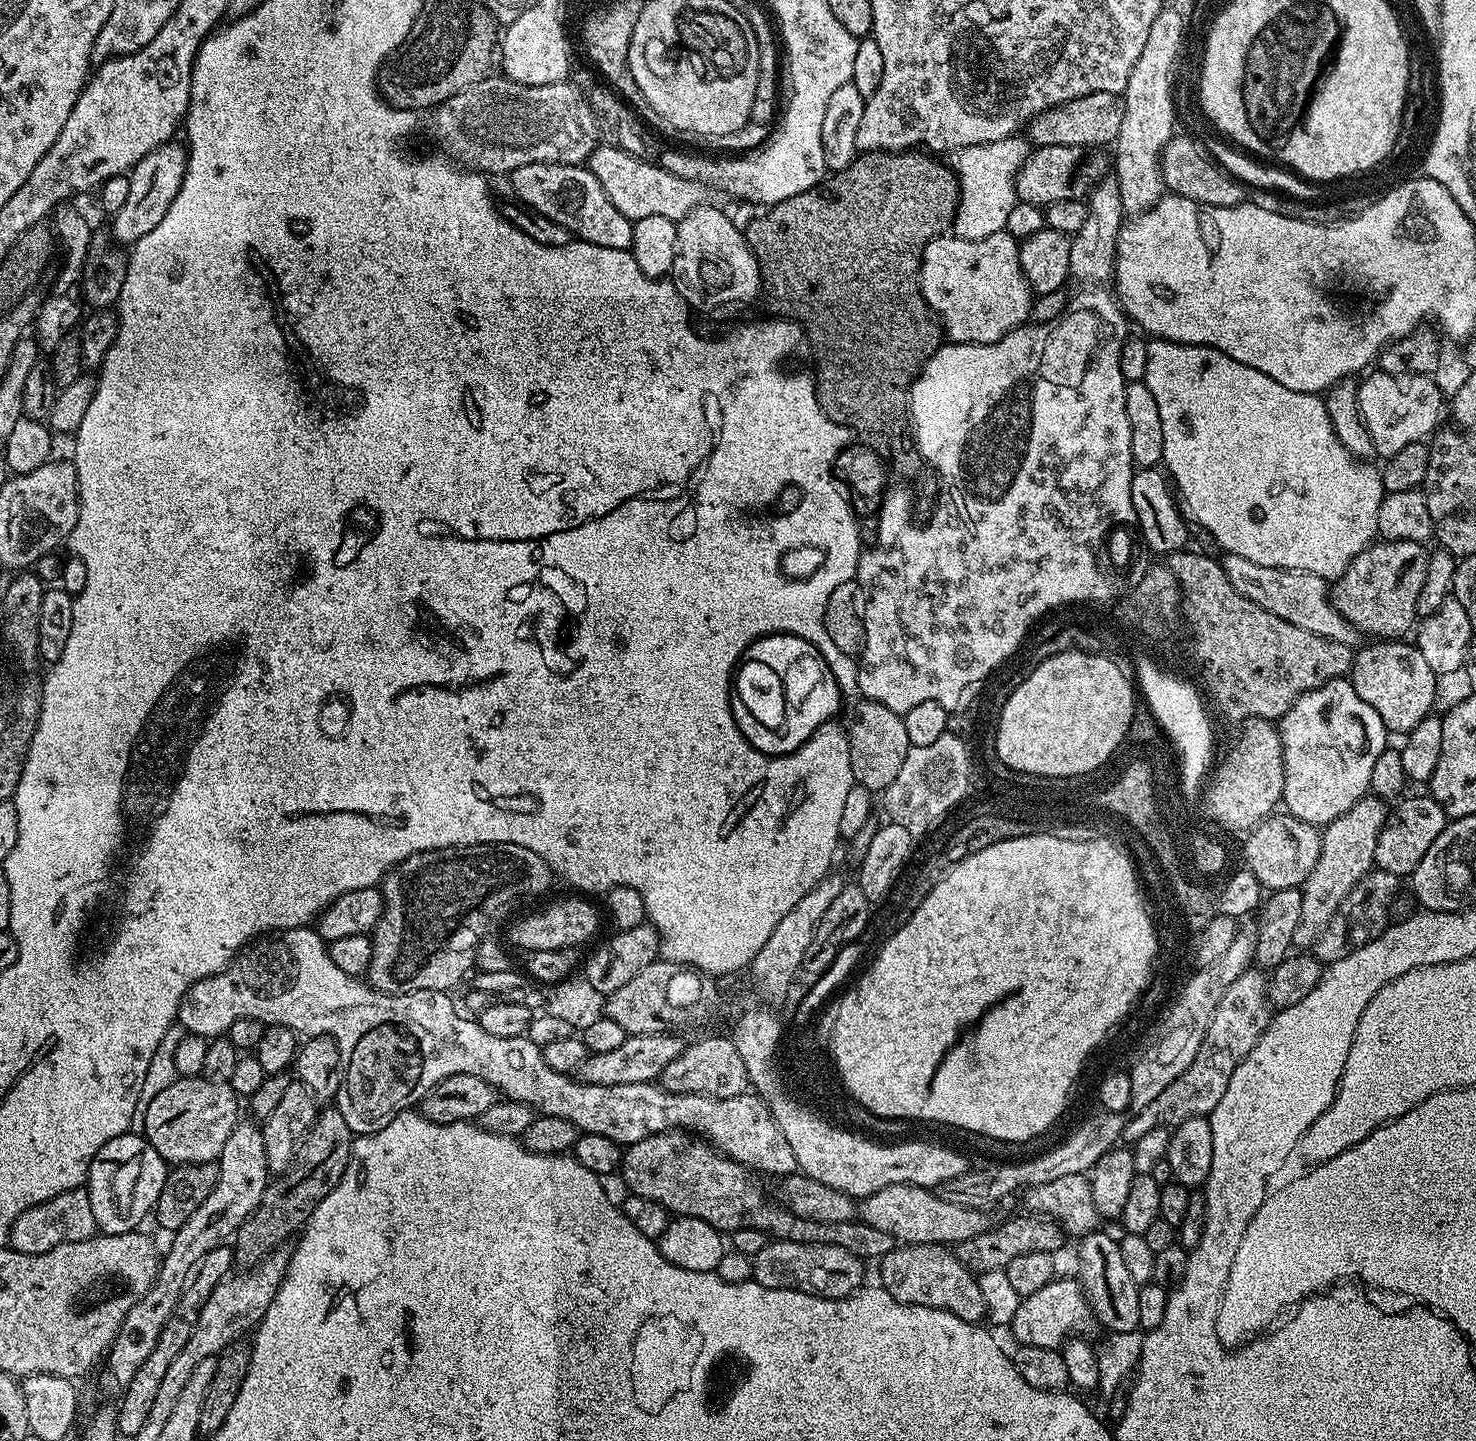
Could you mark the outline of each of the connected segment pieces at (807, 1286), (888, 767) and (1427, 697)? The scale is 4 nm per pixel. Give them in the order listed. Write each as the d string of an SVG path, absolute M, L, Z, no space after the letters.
M772 1240L754 1257L752 1274L756 1283L767 1288L795 1288L811 1296L827 1300L843 1300L865 1283L865 1261L842 1250L837 1244L815 1244L814 1242L786 1242Z
M861 699L859 703L852 716L852 725L846 728L852 778L866 790L883 794L897 777L912 743L910 738L906 738L906 726L901 713L873 700Z
M1368 642L1353 655L1350 679L1358 698L1378 710L1389 733L1407 734L1433 711L1438 677L1412 642Z

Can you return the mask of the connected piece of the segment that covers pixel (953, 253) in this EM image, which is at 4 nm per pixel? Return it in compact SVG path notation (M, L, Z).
M1006 231L977 240L967 240L955 234L934 237L924 247L920 263L920 289L928 307L942 325L943 335L953 344L993 344L1008 332L1021 327L1032 315L1034 293L1022 274L1020 245Z

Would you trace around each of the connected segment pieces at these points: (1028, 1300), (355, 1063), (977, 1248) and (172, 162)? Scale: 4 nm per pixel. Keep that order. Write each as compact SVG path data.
M1053 1278L1046 1286L1042 1286L1042 1290L1034 1290L1034 1294L1021 1299L1010 1325L1010 1331L1017 1340L1015 1342L1017 1345L1059 1349L1073 1334L1088 1334L1084 1332L1091 1330L1093 1321L1090 1319L1084 1287L1079 1279L1060 1279Z
M305 926L289 928L271 938L257 939L218 974L194 982L182 998L178 1022L188 1034L205 1038L227 1034L230 1026L234 1026L240 1018L254 1018L265 1026L286 1026L300 1038L329 1036L340 1051L342 1073L342 1090L336 1095L334 1104L342 1118L346 1118L348 1129L356 1136L369 1136L382 1130L382 1126L386 1126L386 1122L393 1120L399 1112L407 1112L419 1105L424 1095L438 1082L454 1074L474 1074L495 1086L501 1097L529 1104L541 1116L566 1118L566 1122L574 1122L581 1133L602 1134L602 1138L610 1138L621 1146L642 1142L642 1138L650 1138L654 1134L683 1130L707 1140L717 1152L757 1173L769 1172L775 1178L783 1178L797 1171L794 1150L790 1150L786 1134L782 1134L774 1122L772 1111L759 1096L745 1094L734 1098L714 1098L702 1094L674 1094L656 1082L630 1086L587 1084L575 1075L550 1070L541 1045L529 1040L527 1035L497 1038L495 1034L486 1034L479 1022L465 1015L457 1005L457 1009L452 1005L450 997L448 992L434 990L395 994L380 992L363 979L338 970L338 966L334 966L334 958L330 958L328 953L328 944L318 935L315 927Z
M1027 1214L1028 1216L1009 1215L1005 1224L997 1223L974 1238L966 1238L955 1245L954 1253L963 1267L975 1274L986 1271L1005 1269L1014 1258L1022 1254L1038 1254L1039 1252L1059 1253L1058 1250L1066 1241L1066 1233L1059 1220L1043 1214Z
M176 143L158 145L153 152L146 154L146 158L142 158L142 162L138 162L132 168L128 176L130 194L127 195L122 210L118 210L110 220L112 222L110 236L117 245L131 246L146 238L146 234L150 234L150 230L154 230L154 226L158 226L158 222L166 218L166 210L170 210L170 202L178 198L178 190L186 174L188 153L183 143Z

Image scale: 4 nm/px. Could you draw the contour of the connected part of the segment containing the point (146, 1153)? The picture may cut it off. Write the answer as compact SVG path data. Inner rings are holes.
M126 1131L118 1138L110 1138L110 1142L106 1142L106 1146L92 1157L86 1181L90 1210L94 1210L97 1229L106 1236L137 1231L140 1223L153 1215L169 1171L169 1163L159 1156L143 1135Z

